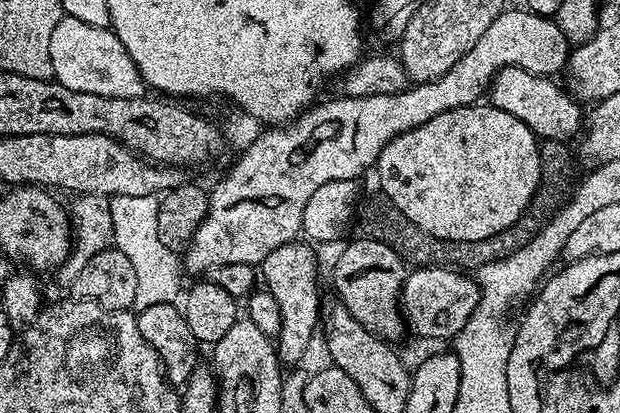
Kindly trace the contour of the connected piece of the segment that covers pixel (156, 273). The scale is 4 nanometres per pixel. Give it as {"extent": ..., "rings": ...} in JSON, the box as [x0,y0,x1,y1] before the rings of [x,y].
{"extent":[110,195,184,311],"rings":[[[116,195],[110,199],[114,247],[120,253],[124,253],[128,261],[132,261],[132,270],[136,272],[134,307],[138,311],[148,309],[148,305],[177,304],[184,291],[184,283],[182,287],[183,260],[160,241],[160,229],[156,229],[158,200],[157,195],[145,195],[144,197]]]}

